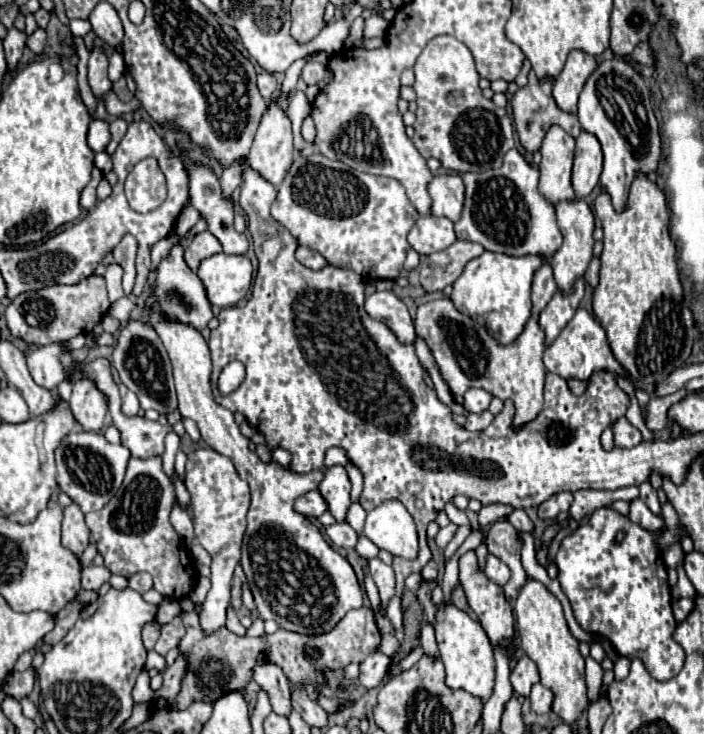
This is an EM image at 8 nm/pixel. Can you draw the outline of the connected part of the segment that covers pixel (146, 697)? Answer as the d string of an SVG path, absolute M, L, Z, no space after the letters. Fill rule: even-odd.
M144 670L136 680L136 686L132 690L132 698L136 704L148 704L152 696L154 696L154 690L150 688L150 678L148 678L148 672Z

